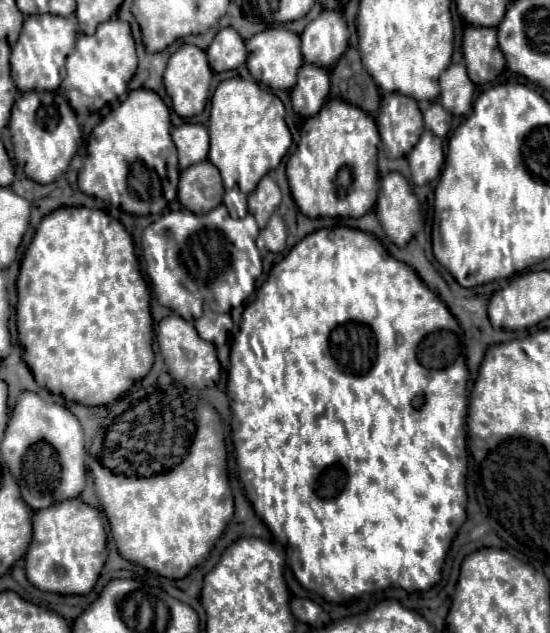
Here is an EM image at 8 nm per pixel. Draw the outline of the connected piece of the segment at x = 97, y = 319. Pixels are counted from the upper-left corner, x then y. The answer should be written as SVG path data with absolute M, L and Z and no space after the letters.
M58 208L44 216L24 254L18 276L16 328L24 360L36 382L84 406L104 406L142 380L154 362L150 290L134 254L132 236L102 210Z

